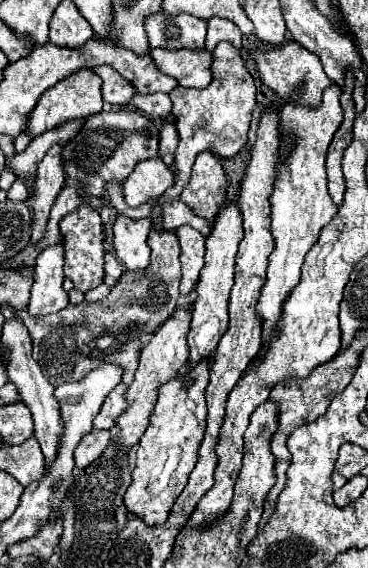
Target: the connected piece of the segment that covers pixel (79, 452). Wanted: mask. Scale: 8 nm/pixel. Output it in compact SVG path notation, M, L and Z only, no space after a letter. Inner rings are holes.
M92 429L90 433L86 433L74 451L76 467L84 469L86 465L90 465L106 449L108 441L110 441L108 429Z

